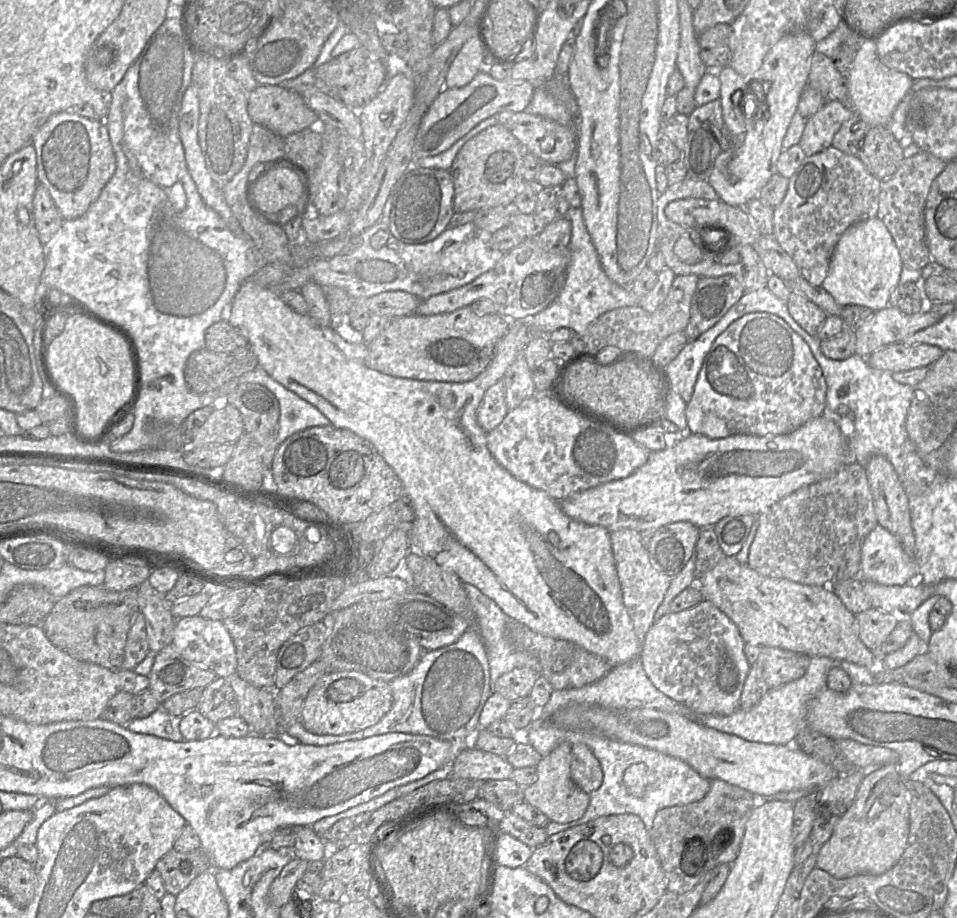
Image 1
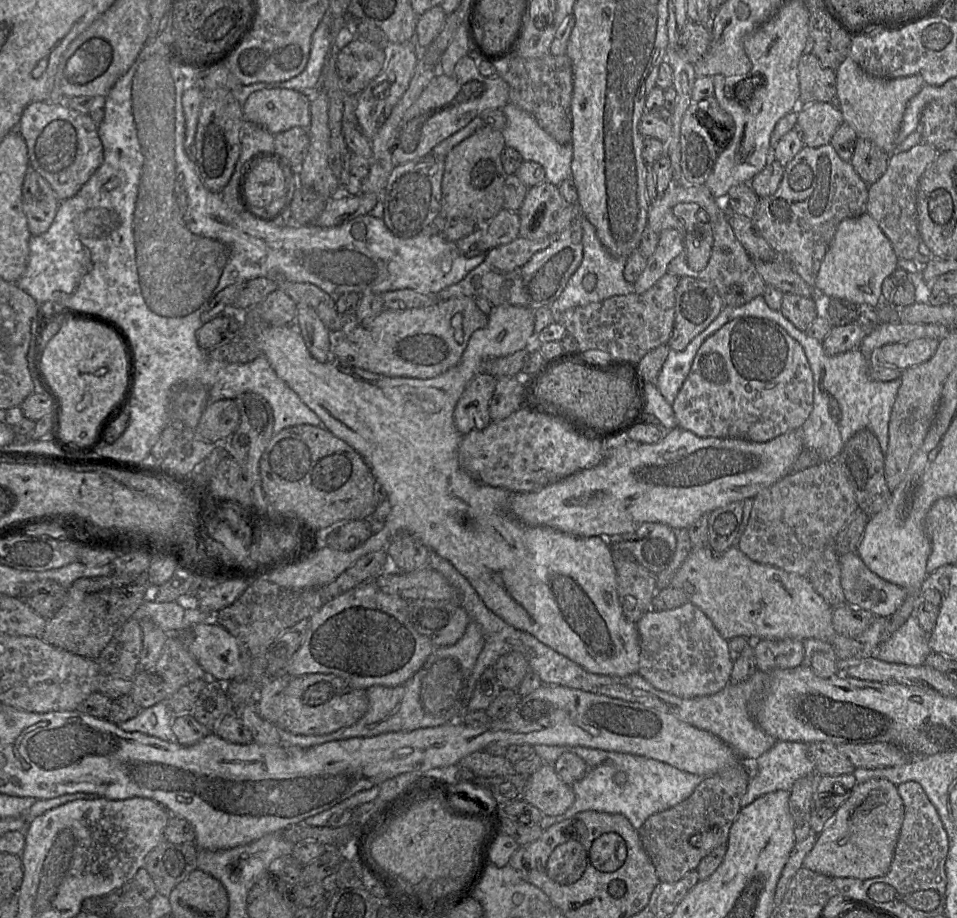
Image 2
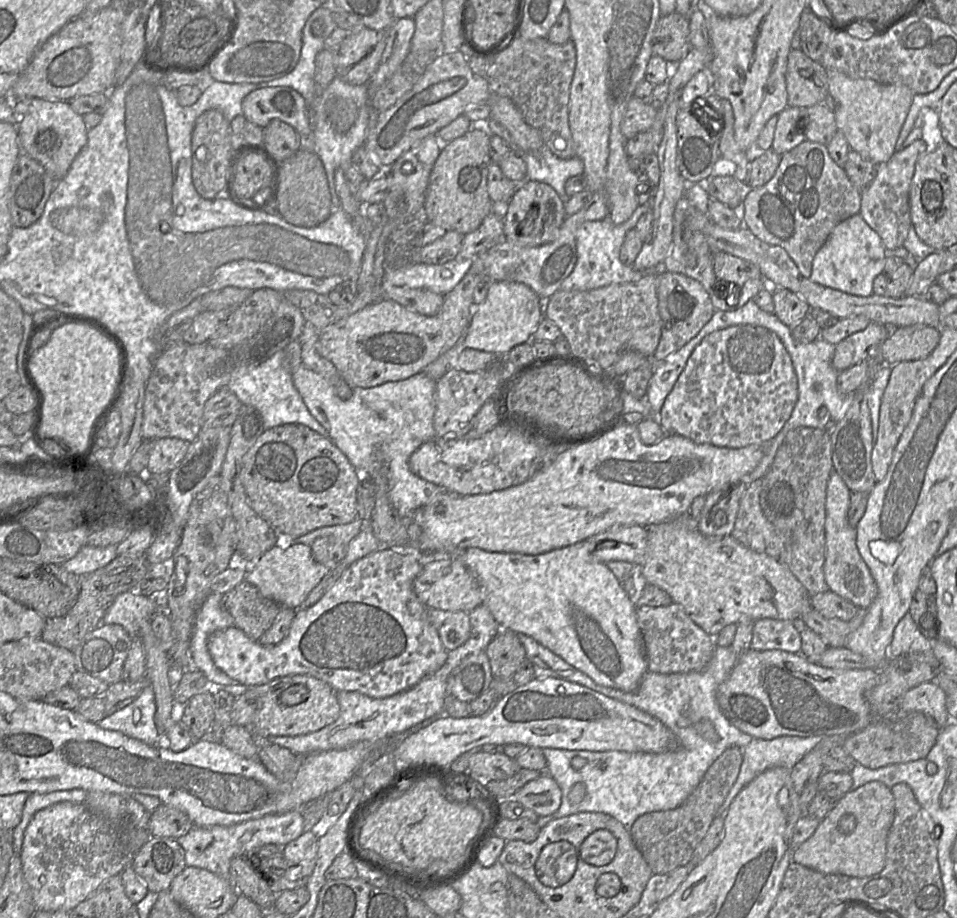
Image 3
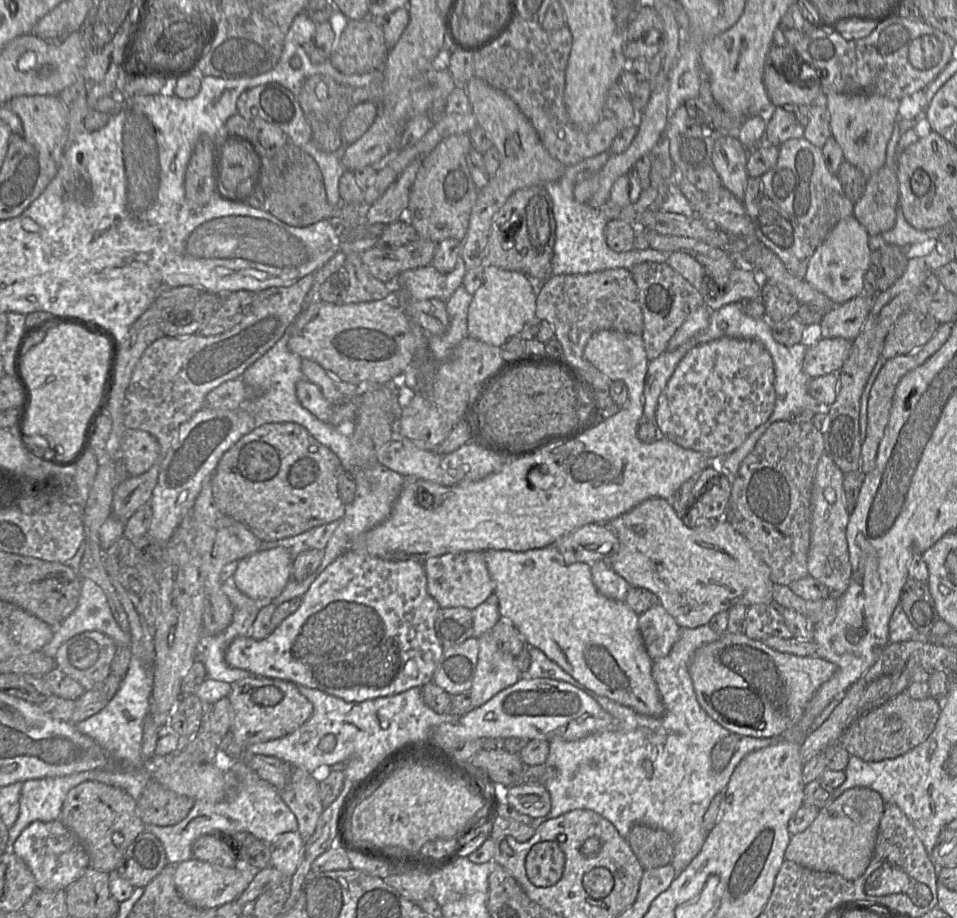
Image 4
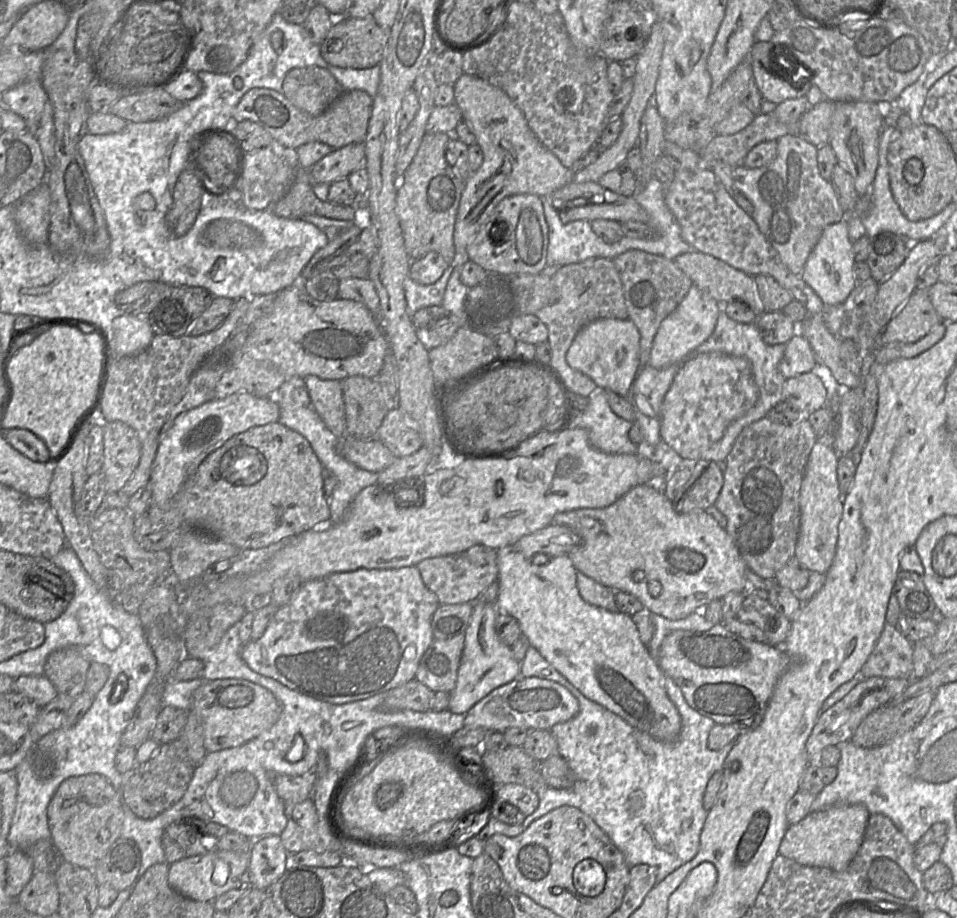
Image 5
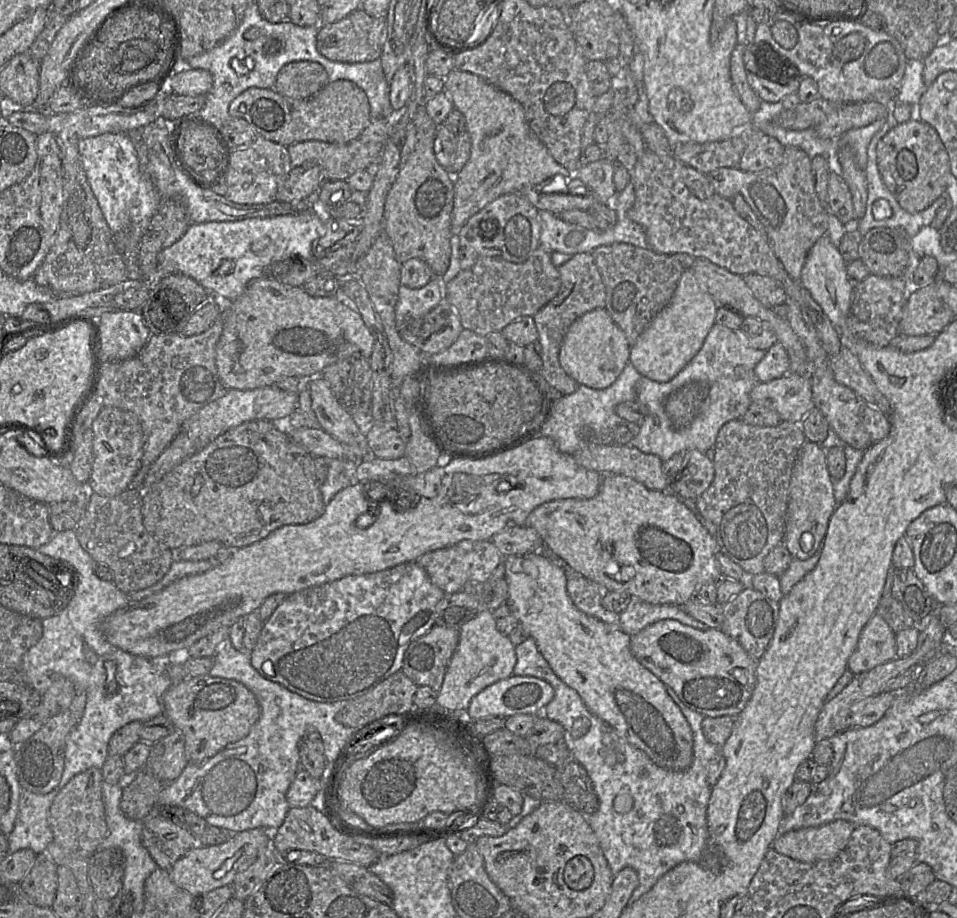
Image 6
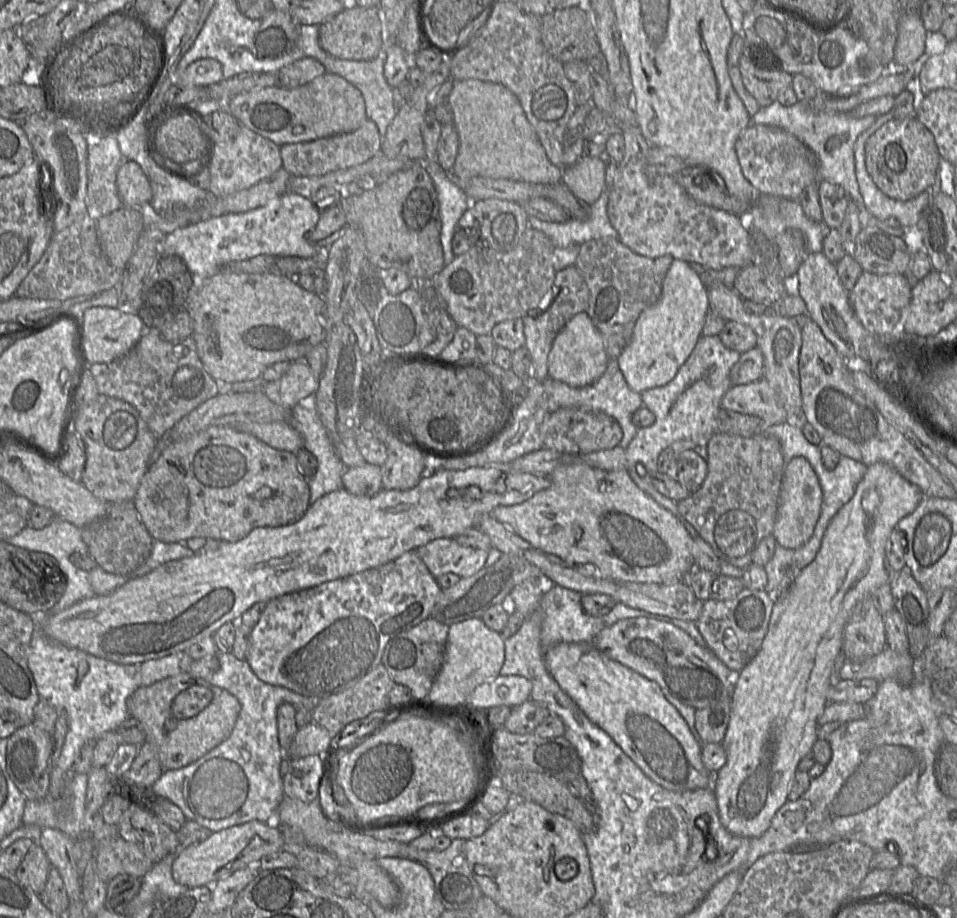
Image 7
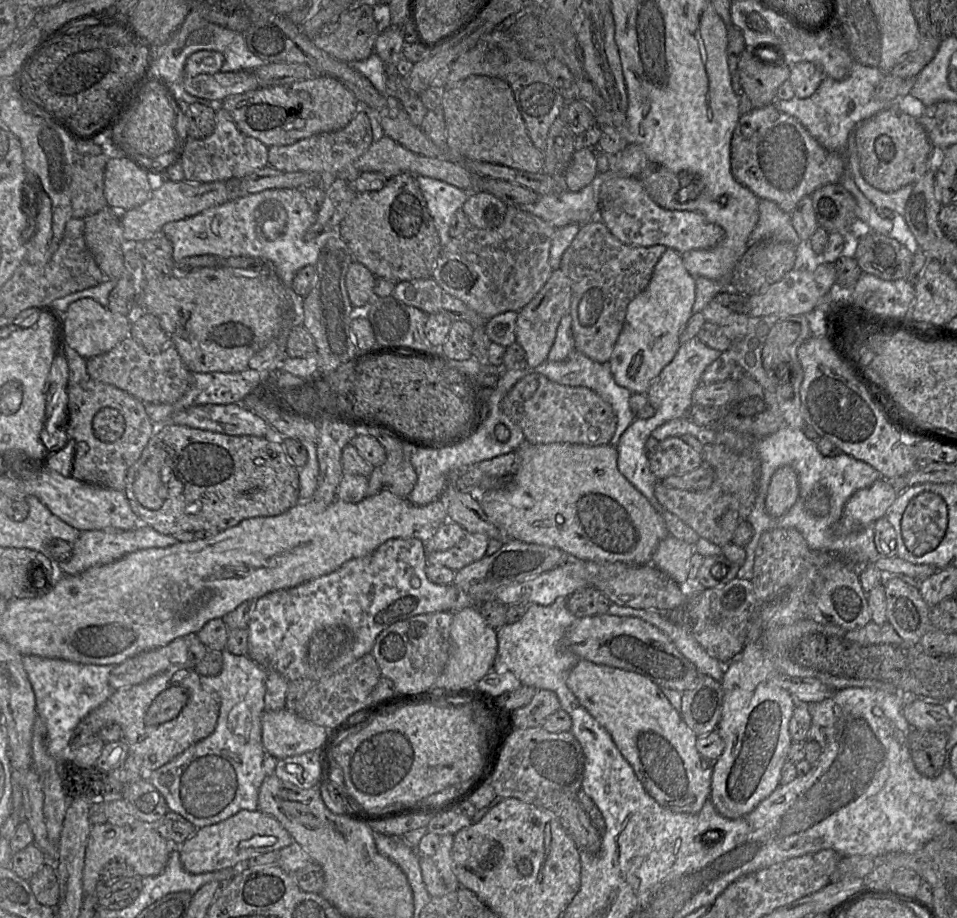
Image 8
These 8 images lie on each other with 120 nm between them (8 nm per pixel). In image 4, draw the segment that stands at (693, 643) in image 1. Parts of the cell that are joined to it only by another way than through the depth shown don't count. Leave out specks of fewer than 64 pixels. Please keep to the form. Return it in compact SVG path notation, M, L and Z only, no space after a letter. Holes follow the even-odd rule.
M660 603L638 616L638 628L652 663L671 651L681 629Z

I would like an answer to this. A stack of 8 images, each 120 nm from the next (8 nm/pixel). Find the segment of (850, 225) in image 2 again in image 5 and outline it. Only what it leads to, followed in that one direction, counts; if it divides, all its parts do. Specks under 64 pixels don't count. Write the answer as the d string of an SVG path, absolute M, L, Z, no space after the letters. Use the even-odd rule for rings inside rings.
M841 220L824 229L805 263L801 277L826 306L838 305L843 303L857 286L854 275L855 263L853 243L848 234L848 224L846 220Z

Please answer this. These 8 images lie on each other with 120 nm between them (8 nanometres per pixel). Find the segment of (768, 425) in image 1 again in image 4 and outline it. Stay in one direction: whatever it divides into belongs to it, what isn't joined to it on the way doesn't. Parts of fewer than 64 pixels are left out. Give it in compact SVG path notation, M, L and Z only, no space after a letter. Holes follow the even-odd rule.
M723 337L699 344L693 347L677 365L673 375L658 399L654 422L660 430L660 437L664 437L685 449L700 452L709 458L722 458L738 448L756 428L768 421L774 410L776 400L774 381L775 370L773 359L764 345L757 340Z

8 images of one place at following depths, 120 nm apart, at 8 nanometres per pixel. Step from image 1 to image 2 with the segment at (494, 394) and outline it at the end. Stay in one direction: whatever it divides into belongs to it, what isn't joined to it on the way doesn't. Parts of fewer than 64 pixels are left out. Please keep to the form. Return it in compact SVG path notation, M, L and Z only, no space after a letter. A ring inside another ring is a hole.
M487 373L477 374L468 383L453 413L460 434L485 429L491 423L489 403L497 383L498 378Z

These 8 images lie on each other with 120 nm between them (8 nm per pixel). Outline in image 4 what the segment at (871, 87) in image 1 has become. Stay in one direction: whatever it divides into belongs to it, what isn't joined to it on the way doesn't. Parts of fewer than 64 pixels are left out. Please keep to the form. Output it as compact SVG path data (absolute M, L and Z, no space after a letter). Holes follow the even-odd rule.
M824 91L830 116L831 136L843 150L844 159L860 169L866 177L885 165L888 142L898 123L901 99L876 94L844 94Z

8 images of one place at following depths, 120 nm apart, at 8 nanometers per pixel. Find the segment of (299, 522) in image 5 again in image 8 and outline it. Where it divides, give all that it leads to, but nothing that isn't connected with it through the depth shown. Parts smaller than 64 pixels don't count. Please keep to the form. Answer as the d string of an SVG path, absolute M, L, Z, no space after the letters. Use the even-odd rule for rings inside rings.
M166 423L156 427L141 457L129 468L123 493L141 525L170 536L186 531L207 531L211 535L232 528L243 520L277 516L295 506L299 502L299 476L279 441L256 436L231 436ZM142 467L154 471L165 490L164 504L158 510L143 507L135 497L133 483Z

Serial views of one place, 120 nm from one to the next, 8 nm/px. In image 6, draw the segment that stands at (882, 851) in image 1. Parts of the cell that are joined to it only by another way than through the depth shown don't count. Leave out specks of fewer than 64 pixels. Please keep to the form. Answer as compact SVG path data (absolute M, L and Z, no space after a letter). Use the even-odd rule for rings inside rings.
M836 820L816 827L789 831L778 836L773 849L794 860L814 863L836 857L846 846L855 825Z

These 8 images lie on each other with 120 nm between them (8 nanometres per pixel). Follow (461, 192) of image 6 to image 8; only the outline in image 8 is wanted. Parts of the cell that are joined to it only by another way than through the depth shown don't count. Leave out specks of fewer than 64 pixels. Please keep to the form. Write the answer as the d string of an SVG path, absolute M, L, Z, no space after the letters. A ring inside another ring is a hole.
M472 76L441 92L447 147L454 154L527 173L542 172L543 152L532 143L510 85L498 78Z

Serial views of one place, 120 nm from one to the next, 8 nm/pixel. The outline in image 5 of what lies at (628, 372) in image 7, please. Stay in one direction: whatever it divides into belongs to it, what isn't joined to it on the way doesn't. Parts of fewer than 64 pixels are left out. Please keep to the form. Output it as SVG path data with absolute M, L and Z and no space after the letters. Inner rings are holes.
M693 284L677 308L661 322L653 340L648 365L661 369L686 361L688 354L714 331L722 310L721 304L723 303L718 303Z

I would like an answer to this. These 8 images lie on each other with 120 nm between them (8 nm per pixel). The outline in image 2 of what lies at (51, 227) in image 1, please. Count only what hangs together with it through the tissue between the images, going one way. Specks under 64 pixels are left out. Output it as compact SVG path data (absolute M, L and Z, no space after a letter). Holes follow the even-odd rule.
M31 167L22 185L22 206L32 236L41 235L49 229L59 207L49 183Z

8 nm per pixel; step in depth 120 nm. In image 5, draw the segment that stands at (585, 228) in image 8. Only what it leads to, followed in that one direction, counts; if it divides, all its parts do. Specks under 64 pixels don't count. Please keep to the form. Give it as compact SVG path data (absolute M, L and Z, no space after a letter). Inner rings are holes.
M630 249L612 259L619 273L628 318L640 333L640 368L648 365L654 337L661 322L684 299L692 280L675 264L674 260L645 251Z

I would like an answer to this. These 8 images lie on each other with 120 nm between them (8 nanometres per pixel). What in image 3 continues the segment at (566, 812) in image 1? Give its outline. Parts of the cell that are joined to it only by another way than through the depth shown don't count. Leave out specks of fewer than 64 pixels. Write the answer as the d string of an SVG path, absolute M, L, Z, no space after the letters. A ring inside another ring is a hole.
M542 773L538 778L525 784L511 798L507 799L521 803L539 816L549 816L559 809L562 791L549 774Z

